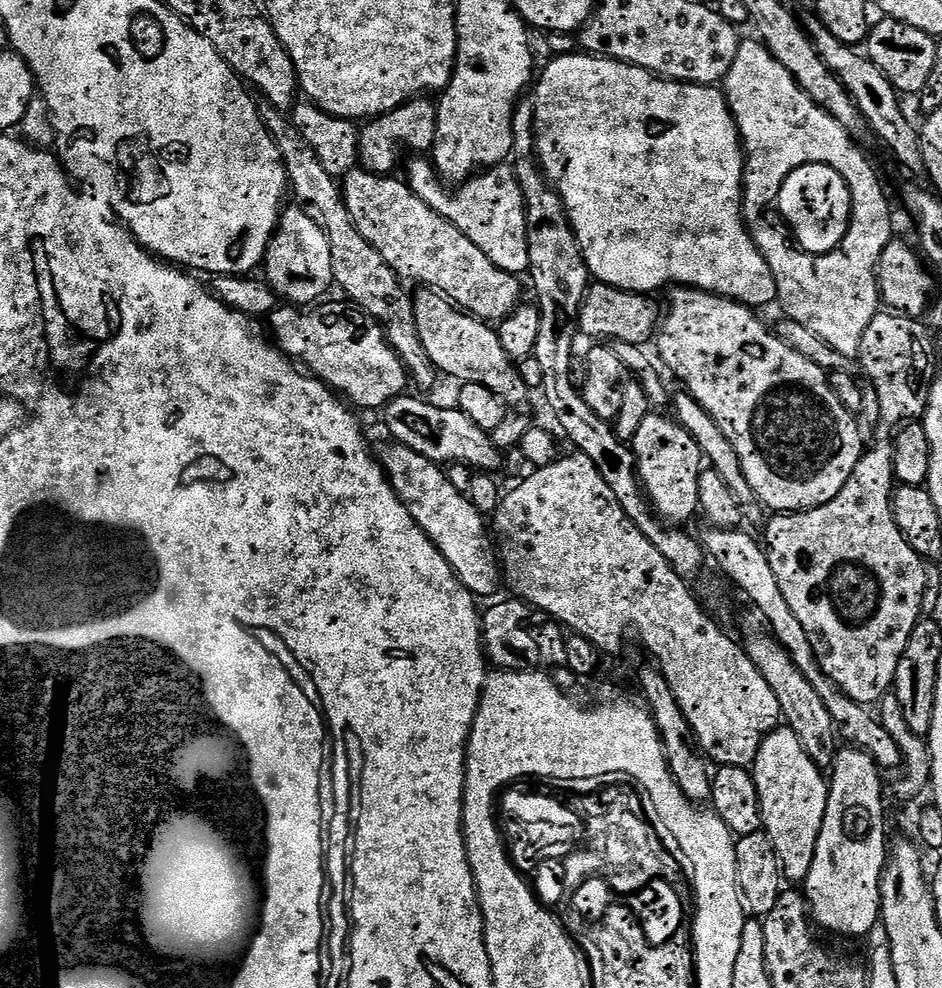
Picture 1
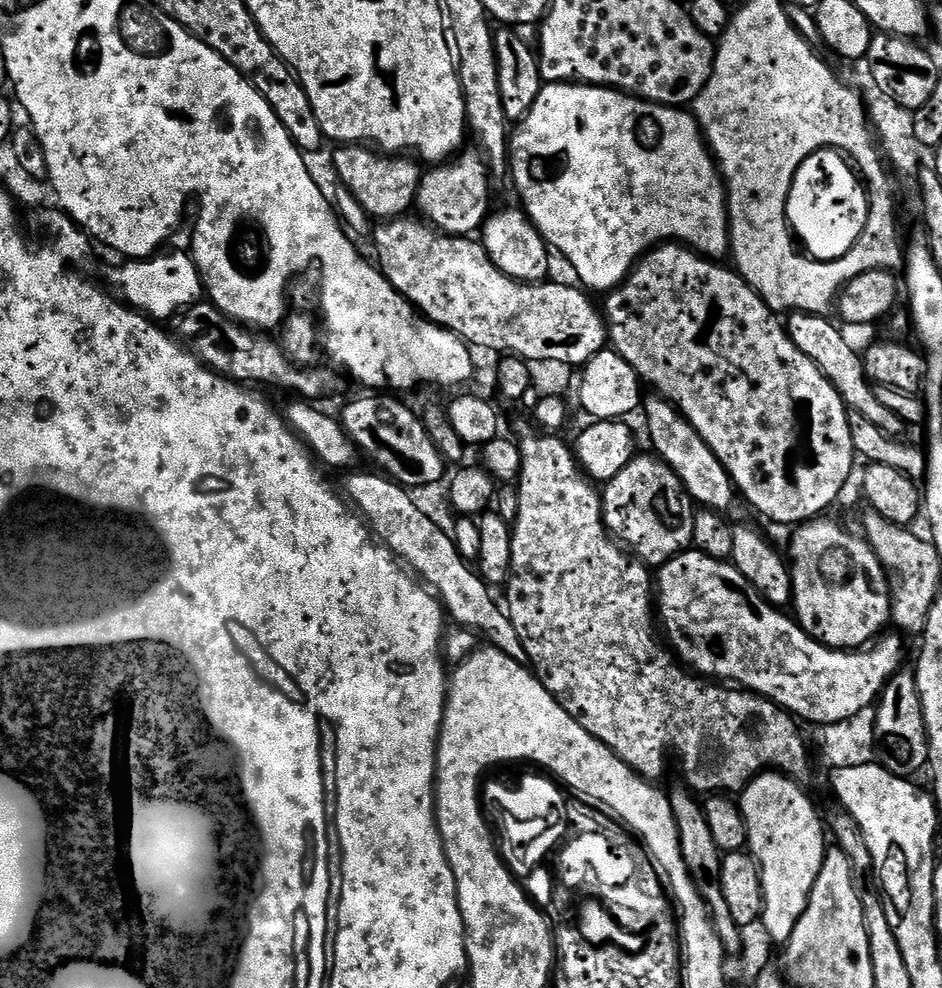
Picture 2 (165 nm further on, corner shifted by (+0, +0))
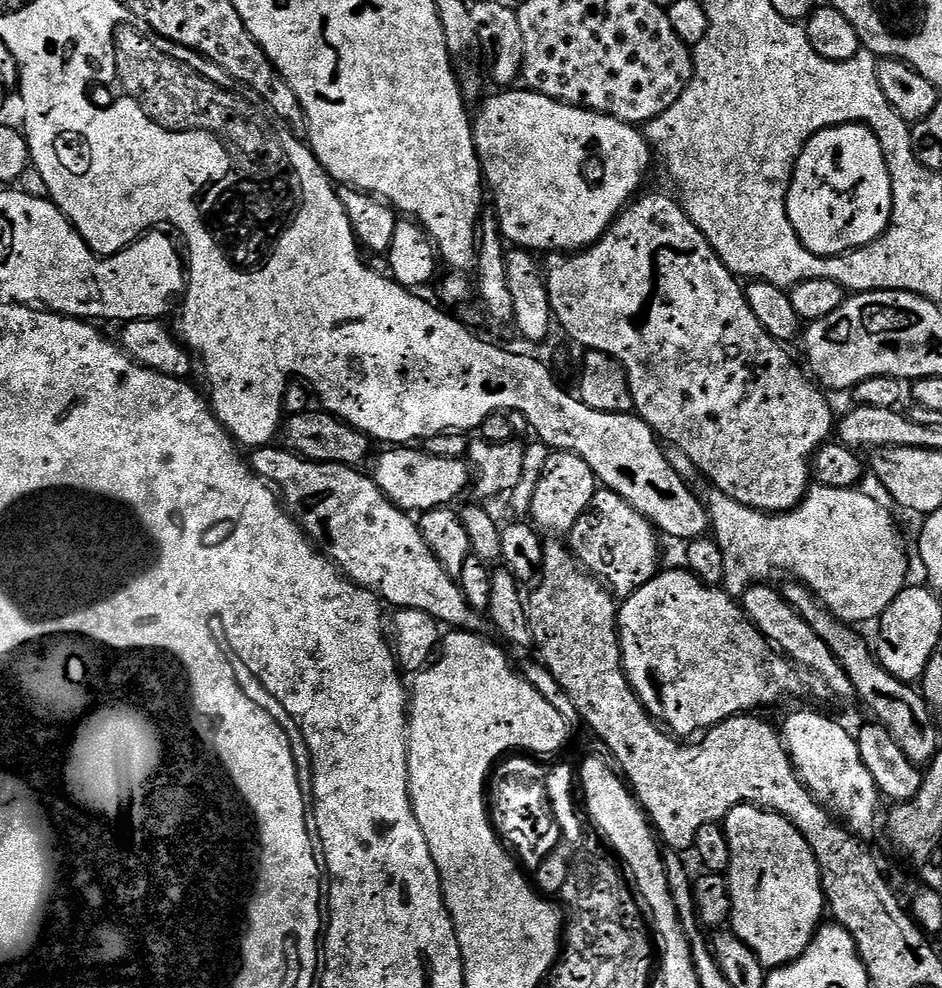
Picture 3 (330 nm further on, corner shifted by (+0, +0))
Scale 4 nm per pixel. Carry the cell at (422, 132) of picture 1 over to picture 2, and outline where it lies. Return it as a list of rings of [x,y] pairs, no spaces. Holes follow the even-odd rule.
[[[359,143],[340,146],[335,150],[337,152],[333,154],[332,160],[336,163],[336,176],[340,179],[339,183],[348,188],[362,210],[373,221],[399,220],[407,217],[413,211],[416,191],[422,175],[419,163],[416,165],[404,160],[408,158],[389,158],[387,155],[381,154],[371,147],[361,146]]]

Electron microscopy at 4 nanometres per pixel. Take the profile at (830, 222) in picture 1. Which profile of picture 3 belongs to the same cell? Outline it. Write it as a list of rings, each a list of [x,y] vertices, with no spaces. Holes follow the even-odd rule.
[[[840,124],[836,128],[827,128],[821,132],[817,132],[815,136],[810,138],[810,142],[805,146],[798,158],[796,169],[792,175],[792,185],[788,191],[787,201],[788,217],[798,234],[798,238],[818,258],[841,256],[843,252],[851,252],[854,248],[861,248],[870,242],[879,240],[884,235],[884,231],[888,229],[889,224],[892,223],[892,179],[890,178],[890,170],[886,166],[886,158],[884,157],[882,146],[878,142],[878,138],[864,124]]]

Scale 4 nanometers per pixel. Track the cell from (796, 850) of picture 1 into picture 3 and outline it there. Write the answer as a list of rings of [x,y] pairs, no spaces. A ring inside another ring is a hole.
[[[739,804],[722,821],[730,846],[730,862],[726,879],[732,898],[730,931],[737,936],[764,964],[765,969],[783,968],[799,958],[810,946],[816,929],[826,912],[824,887],[820,881],[820,867],[802,834],[786,818],[776,812],[765,812],[752,804]]]

